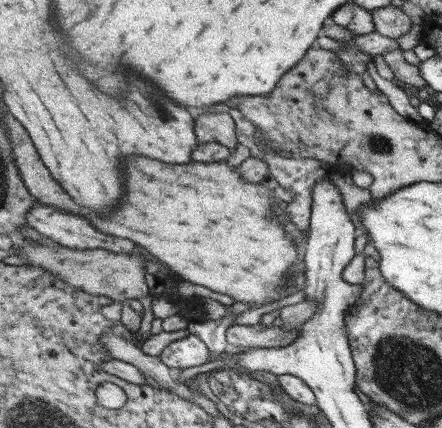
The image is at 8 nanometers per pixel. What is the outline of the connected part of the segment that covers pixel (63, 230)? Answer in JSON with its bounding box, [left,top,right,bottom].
[28,200,140,255]

